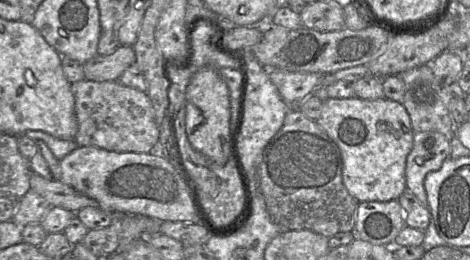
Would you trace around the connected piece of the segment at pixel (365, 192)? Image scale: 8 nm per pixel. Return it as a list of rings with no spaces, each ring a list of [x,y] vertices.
[[[325,98],[316,123],[337,144],[342,156],[342,181],[349,194],[358,202],[398,200],[406,189],[406,160],[413,148],[414,131],[404,106],[386,98],[363,100]]]

